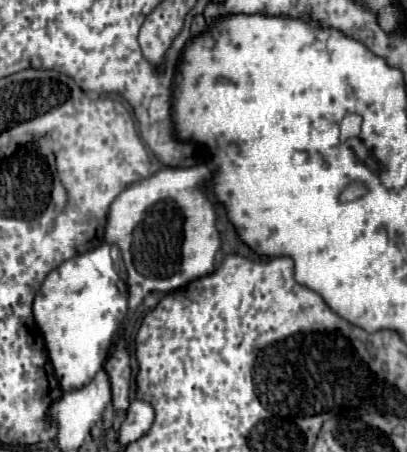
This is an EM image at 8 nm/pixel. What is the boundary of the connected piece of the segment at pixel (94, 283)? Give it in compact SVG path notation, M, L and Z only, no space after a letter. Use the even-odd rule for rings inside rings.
M103 243L93 251L75 255L51 271L33 301L33 315L45 335L47 353L61 389L85 387L103 367L111 337L127 315L127 297L119 289L109 245Z

